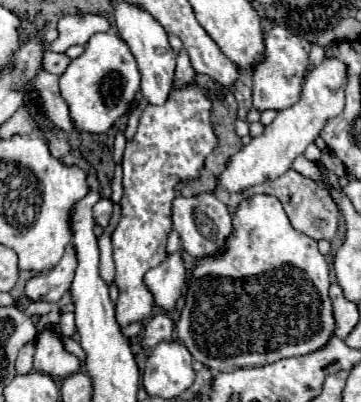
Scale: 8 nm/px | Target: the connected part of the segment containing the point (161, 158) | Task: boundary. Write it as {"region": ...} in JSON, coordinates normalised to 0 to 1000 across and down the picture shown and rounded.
{"region":[[[546,211],[490,221],[446,266],[407,261],[368,351],[341,386],[341,495],[335,545],[313,575],[313,649],[330,744],[319,794],[335,813],[396,799],[424,779],[424,739],[396,709],[396,684],[457,649],[457,604],[474,575],[474,500],[490,490],[485,460],[507,445],[551,440],[551,420],[601,341],[579,301],[584,251],[551,231]]]}

